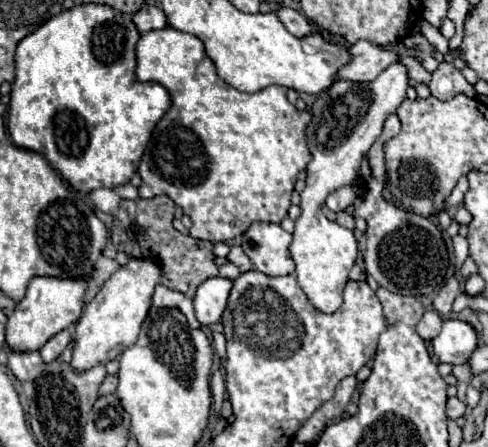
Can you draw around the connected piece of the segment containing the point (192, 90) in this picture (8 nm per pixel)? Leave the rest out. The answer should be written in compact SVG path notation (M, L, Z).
M174 28L142 34L136 46L136 58L138 80L158 82L168 88L172 96L172 106L156 124L138 166L138 174L142 176L142 186L138 188L140 198L154 198L160 194L172 198L174 204L178 204L192 220L190 236L214 244L244 234L246 228L256 220L280 224L288 216L288 206L298 174L306 170L308 162L312 160L308 138L304 134L308 122L312 122L308 110L302 112L290 104L286 100L284 86L268 86L256 94L240 92L228 86L216 74L216 66L212 66L204 42Z

